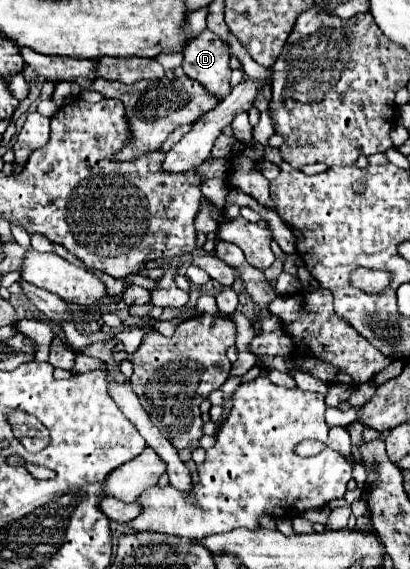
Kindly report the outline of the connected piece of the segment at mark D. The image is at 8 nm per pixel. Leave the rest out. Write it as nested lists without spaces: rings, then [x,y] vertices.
[[[209,29],[187,43],[181,67],[185,75],[205,85],[218,99],[230,93],[229,49]]]

